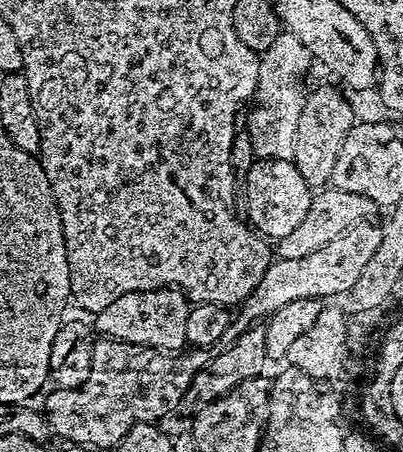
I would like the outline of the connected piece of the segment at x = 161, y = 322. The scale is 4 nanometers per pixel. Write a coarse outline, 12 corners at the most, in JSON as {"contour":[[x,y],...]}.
{"contour":[[176,287],[123,293],[96,334],[177,353],[189,298]]}

